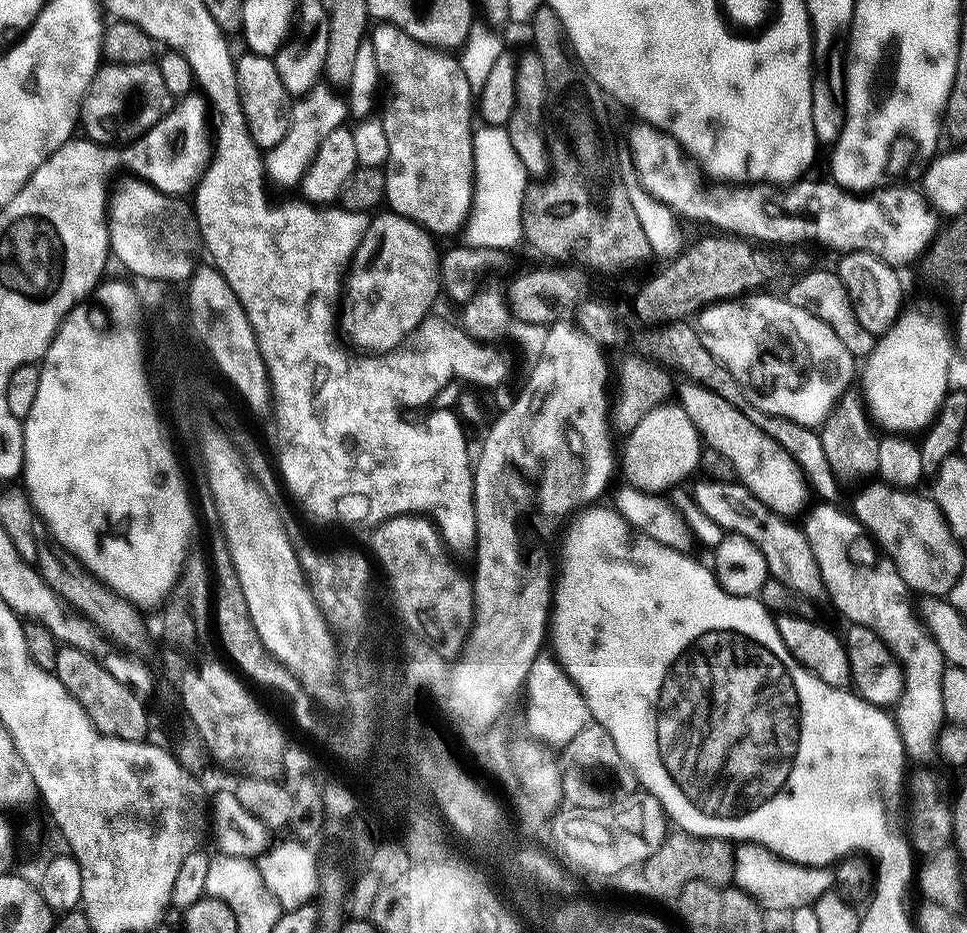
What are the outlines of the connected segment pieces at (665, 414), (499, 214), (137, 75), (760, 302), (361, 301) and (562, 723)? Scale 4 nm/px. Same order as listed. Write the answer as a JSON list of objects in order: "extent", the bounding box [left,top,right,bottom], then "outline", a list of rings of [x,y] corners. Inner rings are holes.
[{"extent":[618,402,702,494],"outline":[[[665,402],[660,404],[654,410],[650,410],[650,414],[646,414],[646,418],[642,418],[642,422],[638,422],[638,426],[634,426],[634,430],[627,433],[623,437],[624,449],[618,452],[618,468],[624,471],[623,483],[638,491],[655,494],[668,494],[675,484],[680,484],[696,467],[701,467],[702,452],[700,456],[700,448],[702,449],[702,441],[700,431],[694,426],[694,422],[690,422],[690,418],[686,414],[686,410],[679,402]]]},{"extent":[462,127,530,250],"outline":[[[479,127],[473,133],[472,143],[476,146],[478,158],[478,190],[473,190],[473,202],[469,205],[462,232],[463,241],[468,246],[512,250],[523,239],[521,210],[530,177],[514,153],[505,127]]]},{"extent":[80,63,170,146],"outline":[[[155,63],[147,64],[109,64],[96,69],[94,78],[88,87],[88,93],[84,96],[84,102],[80,106],[80,120],[82,128],[87,135],[99,145],[110,146],[115,140],[131,142],[146,132],[149,132],[162,117],[168,112],[170,97],[166,90],[166,82],[162,82],[162,74]]]},{"extent":[694,294,858,422],"outline":[[[752,294],[743,302],[733,303],[732,316],[728,316],[729,305],[724,302],[701,308],[695,317],[694,327],[700,334],[702,346],[714,354],[719,364],[727,366],[736,383],[744,388],[746,398],[750,398],[758,410],[766,410],[766,414],[771,416],[796,417],[804,422],[811,421],[811,416],[816,422],[824,421],[833,410],[830,400],[828,404],[828,392],[833,392],[833,397],[839,398],[849,391],[852,371],[858,368],[857,357],[846,350],[842,338],[838,338],[838,334],[834,334],[834,330],[822,322],[822,318],[802,310],[802,306],[794,306],[787,298],[780,297],[779,300],[776,296],[756,295],[760,294]]]},{"extent":[344,210,442,353],"outline":[[[391,210],[383,211],[384,212],[378,213],[377,216],[373,215],[371,217],[366,233],[367,239],[369,241],[372,239],[373,242],[376,243],[376,253],[373,254],[372,261],[368,264],[367,243],[362,242],[358,245],[350,260],[350,265],[352,264],[352,273],[350,273],[349,276],[347,273],[346,284],[348,280],[348,289],[344,292],[344,332],[354,343],[357,344],[358,347],[364,348],[360,350],[371,350],[373,353],[385,353],[389,349],[393,349],[400,341],[405,339],[405,337],[407,337],[407,335],[409,335],[409,333],[421,323],[423,318],[429,315],[430,309],[428,309],[428,307],[435,302],[436,295],[440,296],[442,292],[440,278],[441,253],[438,250],[436,252],[436,244],[432,241],[435,240],[433,233],[429,232],[427,228],[423,228],[421,224],[415,224],[410,218],[406,218],[402,214],[398,214]]]},{"extent":[526,654,590,746],"outline":[[[541,654],[533,662],[526,683],[526,693],[530,700],[530,716],[528,718],[529,733],[547,740],[552,746],[564,746],[574,739],[583,728],[590,723],[586,698],[578,690],[578,686],[560,665],[560,661],[552,654]]]}]

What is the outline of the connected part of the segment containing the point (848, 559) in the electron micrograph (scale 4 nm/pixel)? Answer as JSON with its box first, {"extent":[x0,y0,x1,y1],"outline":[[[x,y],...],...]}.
{"extent":[802,502,946,756],"outline":[[[820,502],[815,506],[807,509],[806,515],[802,520],[804,536],[810,542],[810,550],[814,550],[814,556],[819,564],[820,573],[823,576],[824,589],[827,597],[840,610],[841,614],[848,619],[849,625],[865,624],[886,646],[895,654],[900,661],[900,667],[904,669],[904,689],[900,695],[900,701],[894,705],[894,719],[897,728],[900,729],[900,737],[904,743],[905,753],[912,756],[928,756],[937,747],[938,737],[946,724],[944,715],[944,681],[946,679],[946,661],[938,642],[925,628],[923,620],[920,619],[914,606],[908,602],[910,589],[905,584],[903,578],[898,574],[898,570],[887,558],[880,558],[873,568],[863,568],[862,565],[856,564],[852,557],[852,547],[860,540],[862,536],[862,525],[851,511],[836,508],[835,503]]]}

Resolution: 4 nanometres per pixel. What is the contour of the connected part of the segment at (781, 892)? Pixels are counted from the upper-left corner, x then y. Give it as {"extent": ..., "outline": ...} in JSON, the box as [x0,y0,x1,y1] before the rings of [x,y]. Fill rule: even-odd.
{"extent":[733,844,835,912],"outline":[[[740,844],[735,847],[735,874],[733,881],[737,887],[743,888],[749,896],[757,898],[763,909],[785,910],[791,912],[799,907],[813,905],[824,892],[829,891],[835,885],[835,869],[830,866],[823,868],[811,868],[807,865],[795,865],[793,862],[780,856],[768,856],[764,859],[763,851],[756,851],[753,847]]]}

